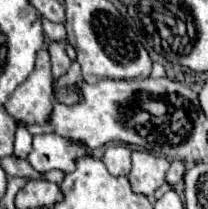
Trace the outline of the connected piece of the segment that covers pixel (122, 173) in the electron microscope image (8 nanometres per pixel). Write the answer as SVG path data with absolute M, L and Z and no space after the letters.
M108 145L104 151L104 165L114 177L126 177L130 173L130 149L126 145Z

